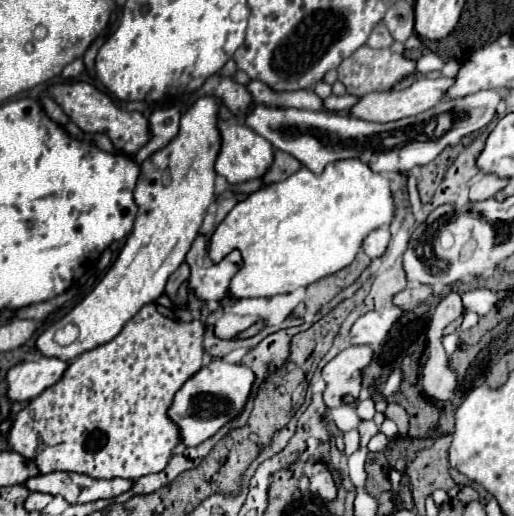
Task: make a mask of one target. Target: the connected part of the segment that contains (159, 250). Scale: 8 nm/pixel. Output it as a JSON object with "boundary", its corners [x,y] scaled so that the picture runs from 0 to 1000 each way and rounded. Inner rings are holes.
{"boundary":[[[414,188],[383,192],[352,227],[348,262],[317,289],[274,316],[274,343],[259,382],[270,401],[263,440],[247,459],[228,506],[208,521],[189,556],[123,618],[91,634],[68,661],[68,672],[88,692],[138,700],[150,688],[216,661],[239,630],[282,591],[302,583],[329,533],[360,506],[360,494],[395,432],[403,401],[418,386],[418,304],[426,297],[426,254],[418,250],[422,200]],[[146,626],[154,653],[146,665],[119,672],[103,649],[111,634]]]}

